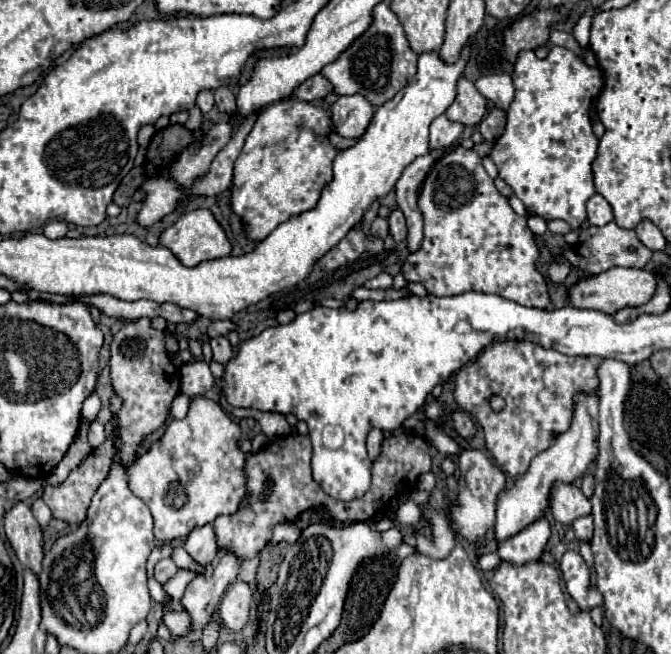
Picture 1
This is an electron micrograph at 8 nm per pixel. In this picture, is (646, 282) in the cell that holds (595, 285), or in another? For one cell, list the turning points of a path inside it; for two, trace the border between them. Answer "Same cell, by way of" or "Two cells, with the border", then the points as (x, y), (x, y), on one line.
Same cell, by way of (622, 285)

